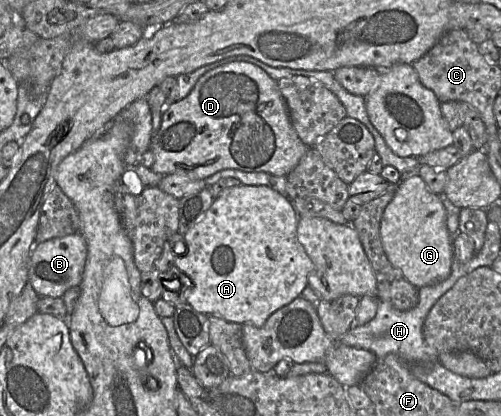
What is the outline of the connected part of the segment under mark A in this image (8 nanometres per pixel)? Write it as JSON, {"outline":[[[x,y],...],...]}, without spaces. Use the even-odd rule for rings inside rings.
{"outline":[[[244,185],[225,189],[221,195],[214,199],[205,217],[189,229],[185,235],[186,251],[179,255],[175,252],[175,267],[179,268],[192,281],[191,287],[186,291],[186,300],[196,311],[206,315],[216,315],[223,319],[243,325],[246,322],[256,327],[262,327],[267,319],[278,309],[288,305],[294,299],[301,296],[304,288],[308,285],[308,277],[313,270],[313,262],[306,253],[297,237],[297,225],[299,216],[296,213],[291,200],[284,194],[264,185]]]}

